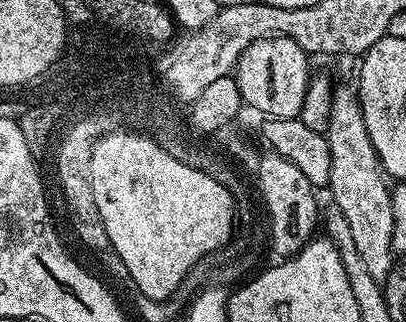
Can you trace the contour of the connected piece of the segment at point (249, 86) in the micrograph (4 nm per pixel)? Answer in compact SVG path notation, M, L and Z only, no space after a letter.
M271 35L268 39L257 39L244 49L238 58L238 65L232 72L242 94L242 102L247 108L255 107L263 111L263 116L272 119L296 119L304 104L306 87L310 83L311 60L296 41L283 35Z

